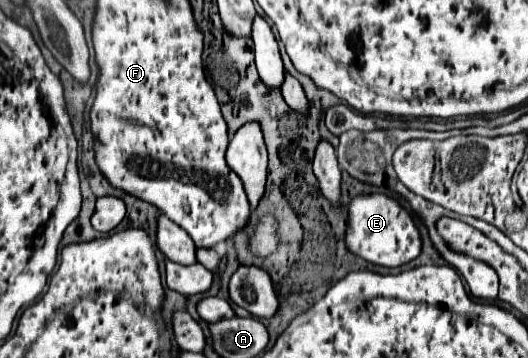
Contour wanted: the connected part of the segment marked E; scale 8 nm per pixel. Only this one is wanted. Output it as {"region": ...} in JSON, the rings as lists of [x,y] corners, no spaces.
{"region":[[[385,194],[357,196],[349,204],[349,230],[347,230],[347,248],[365,258],[367,262],[379,266],[401,266],[415,260],[421,252],[419,230],[413,224],[411,214],[395,200]]]}

